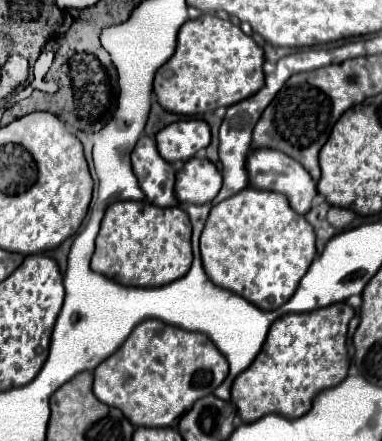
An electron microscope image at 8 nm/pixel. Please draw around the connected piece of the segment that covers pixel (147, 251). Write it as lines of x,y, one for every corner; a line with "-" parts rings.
146,200
114,202
104,214
102,228
96,238
92,270
122,286
164,286
166,282
182,278
190,270
190,234
190,218
178,206
160,208

